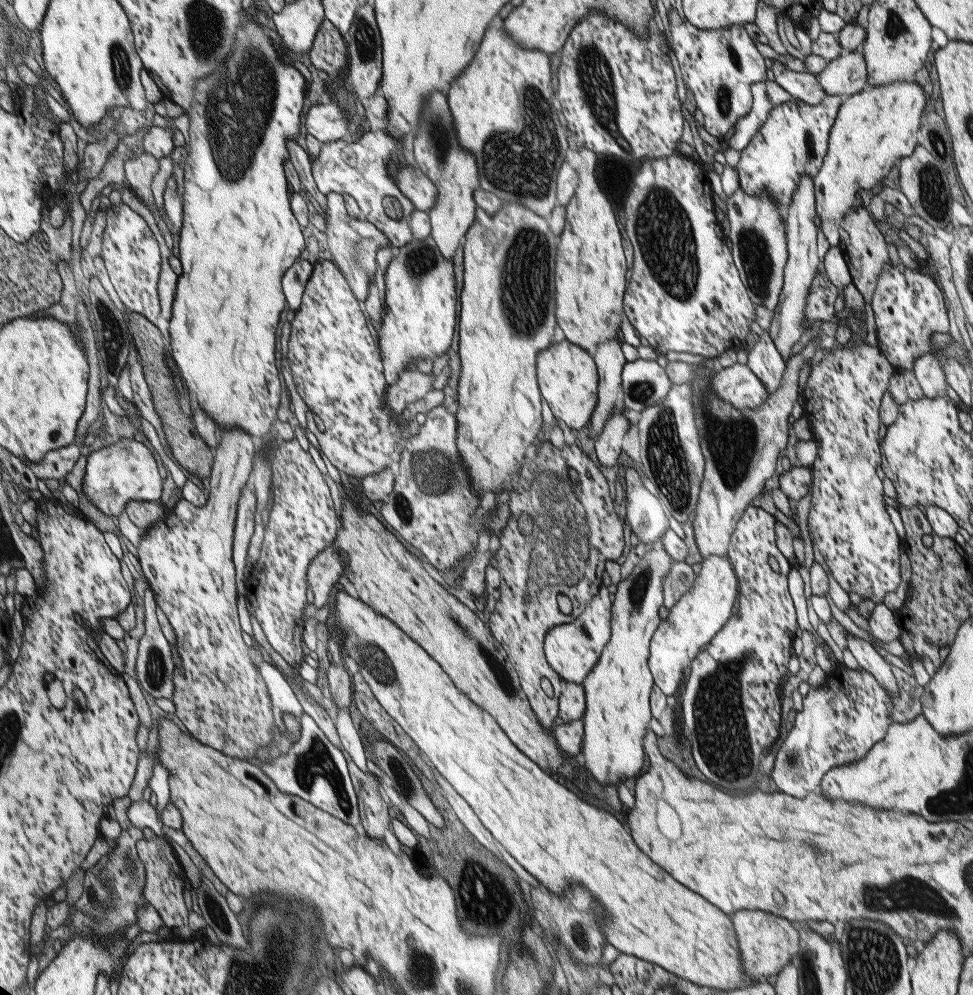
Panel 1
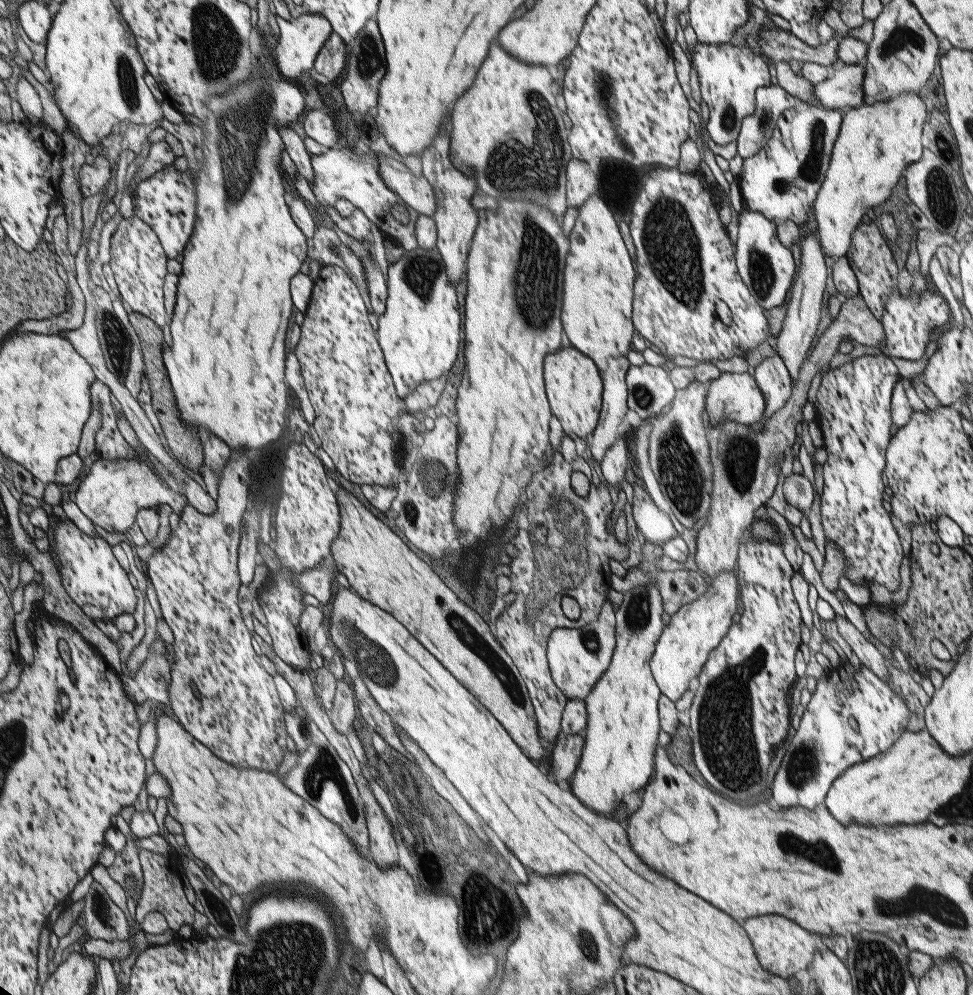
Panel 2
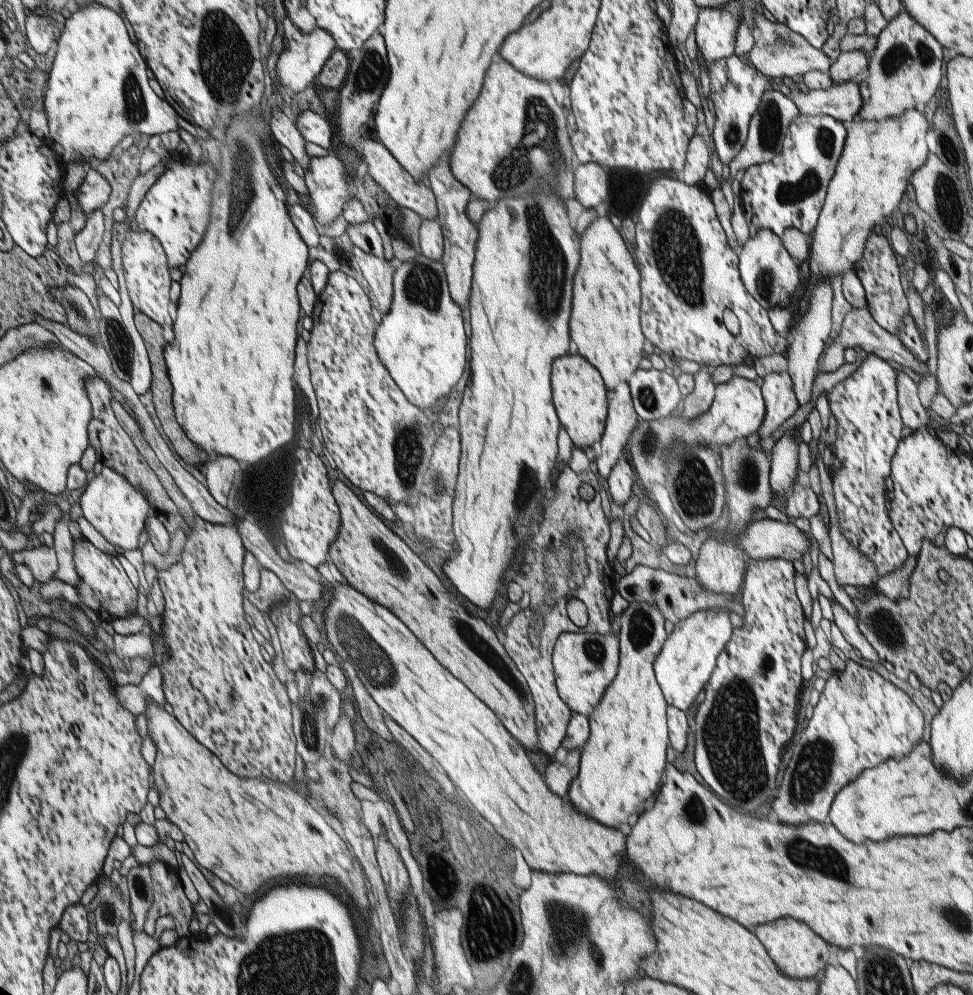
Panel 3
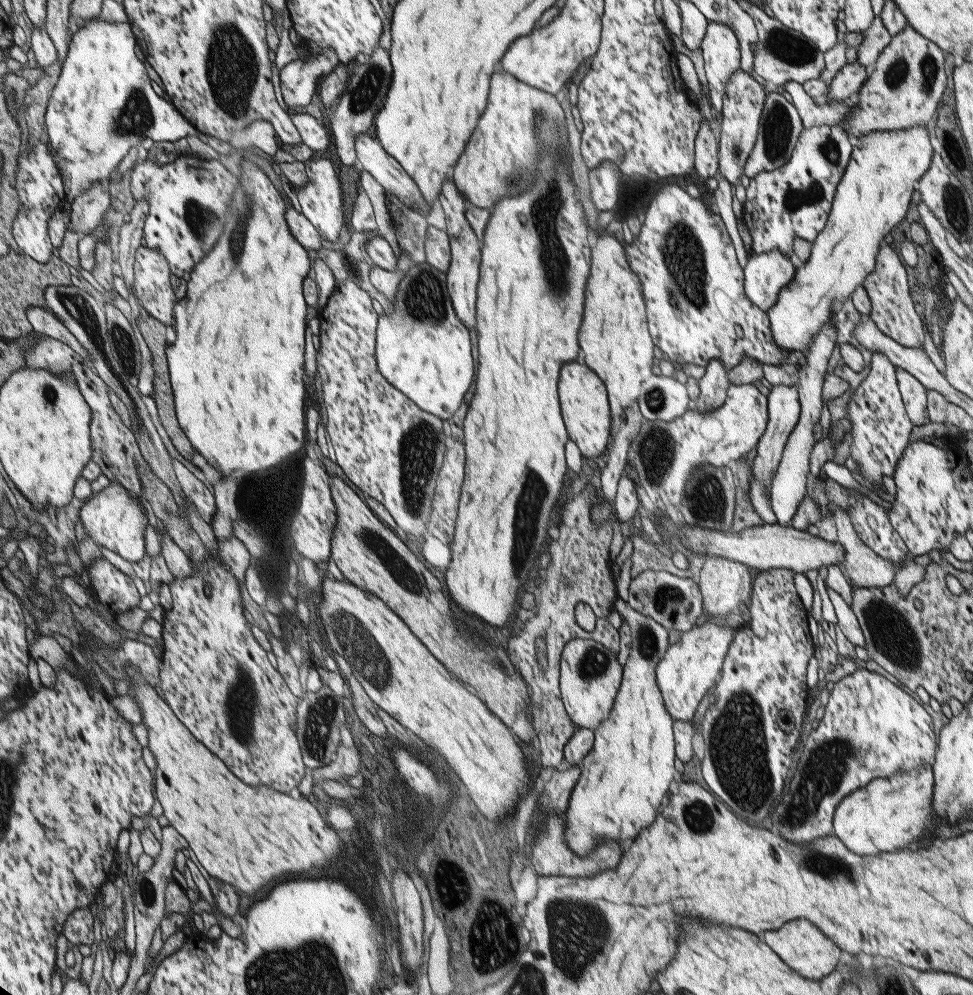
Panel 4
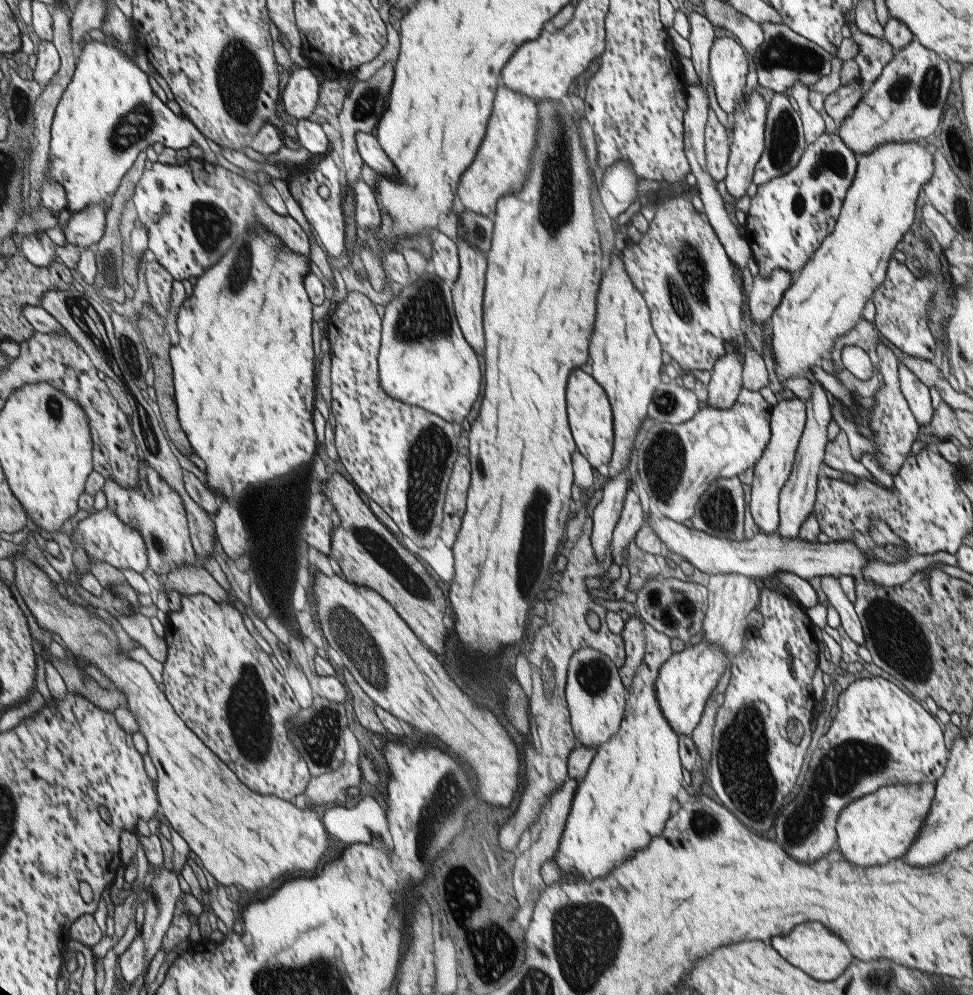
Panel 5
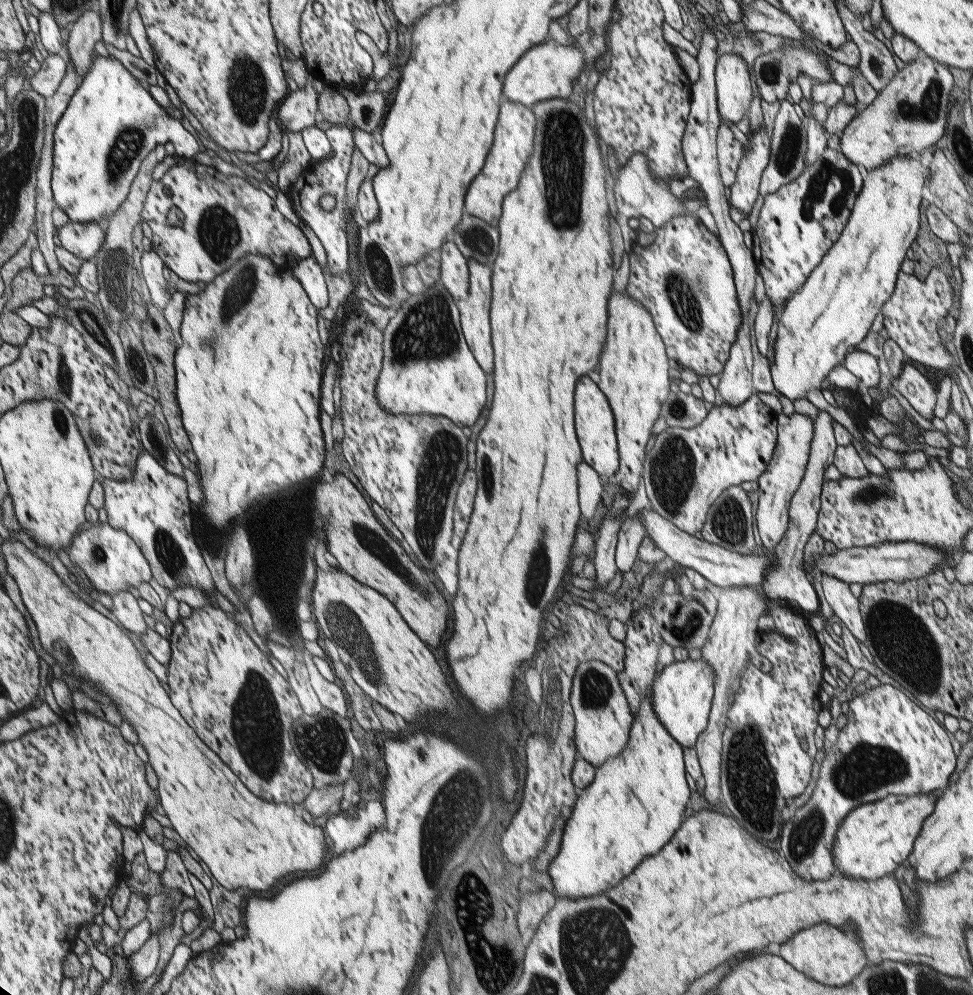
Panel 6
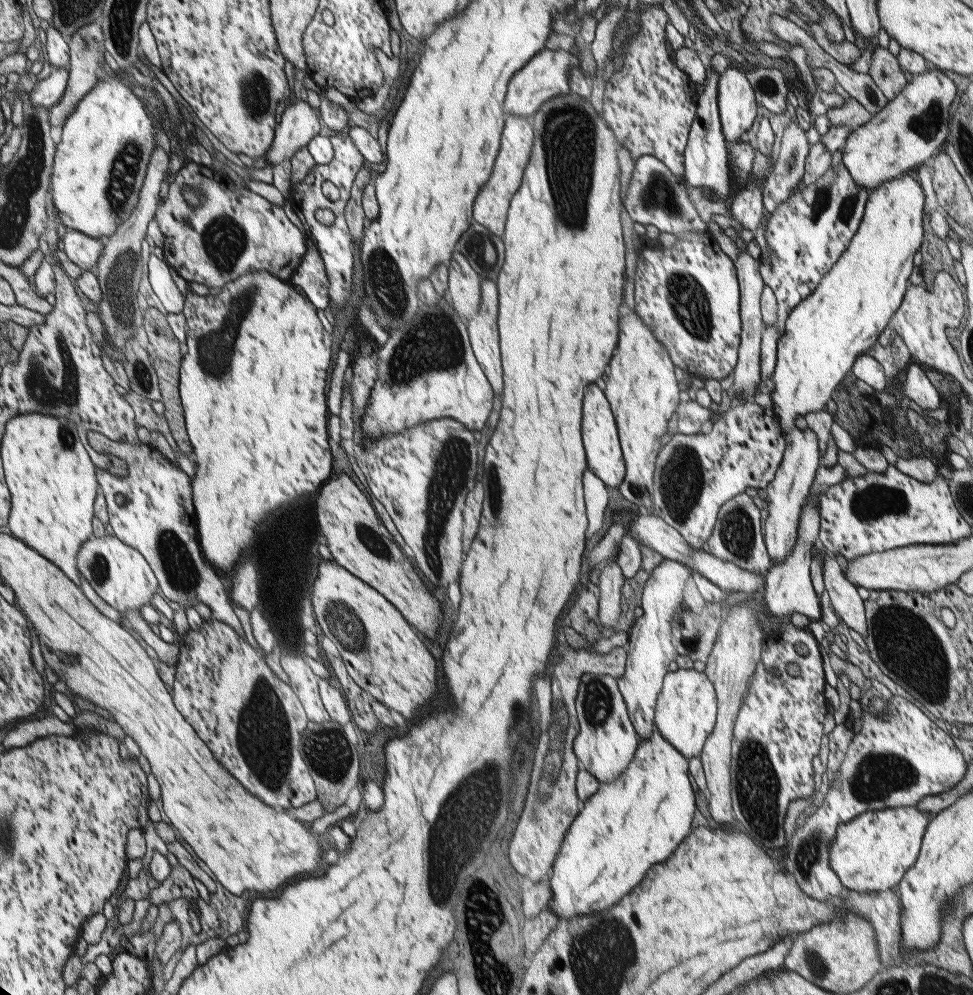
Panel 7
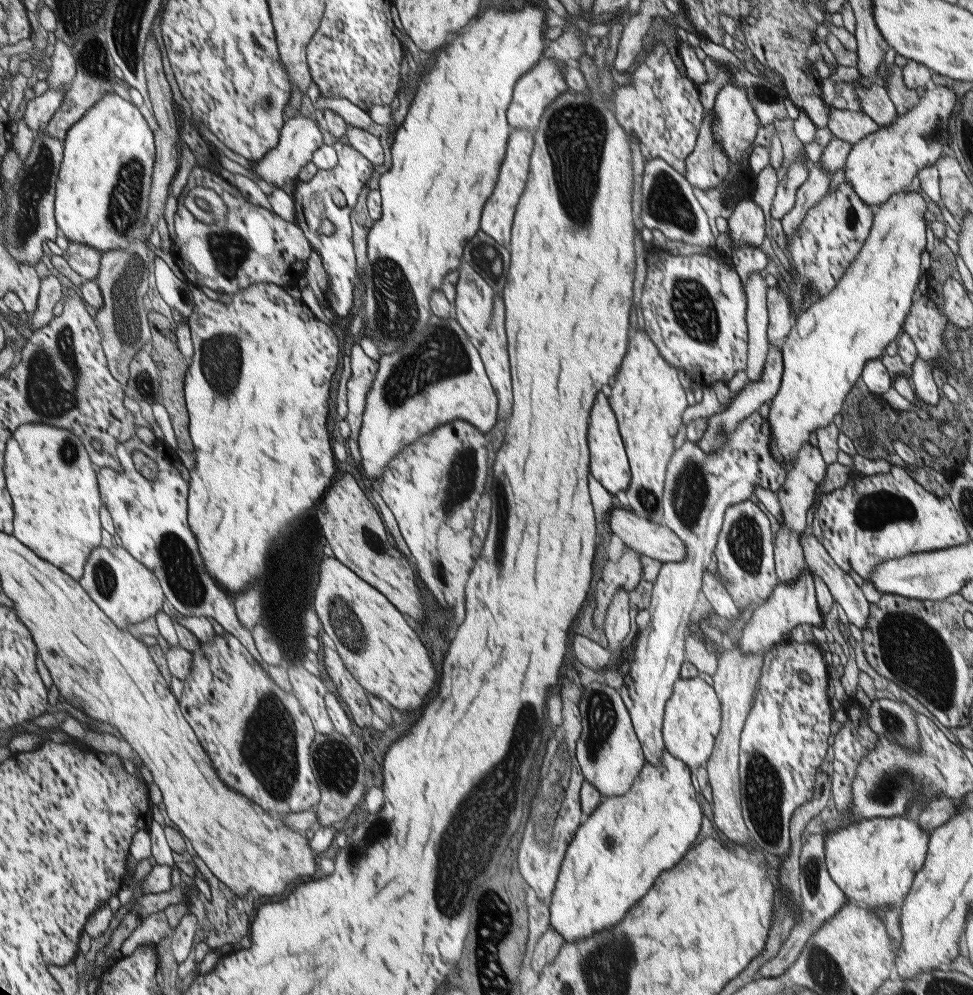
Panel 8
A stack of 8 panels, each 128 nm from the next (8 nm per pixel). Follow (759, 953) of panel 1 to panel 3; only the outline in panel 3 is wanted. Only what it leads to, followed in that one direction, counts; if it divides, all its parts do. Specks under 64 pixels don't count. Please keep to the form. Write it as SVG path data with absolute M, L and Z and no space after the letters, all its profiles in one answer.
M782 918L760 924L754 930L758 940L765 946L766 952L773 958L777 968L794 979L812 979L819 970L828 964L830 952L828 942L817 936L808 925L794 918Z

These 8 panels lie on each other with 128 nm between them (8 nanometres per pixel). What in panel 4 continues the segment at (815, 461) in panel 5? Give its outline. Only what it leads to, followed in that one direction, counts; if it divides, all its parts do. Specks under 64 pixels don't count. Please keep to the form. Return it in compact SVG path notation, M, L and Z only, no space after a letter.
M830 317L818 331L818 335L814 335L812 345L808 347L808 351L803 355L806 357L806 363L799 365L798 369L798 394L801 406L799 422L796 427L789 433L788 441L784 445L784 449L777 467L772 477L771 489L769 490L770 507L775 512L777 522L782 526L792 526L792 516L796 513L801 501L807 495L806 483L807 474L810 471L809 459L813 446L818 442L814 439L814 426L818 424L822 402L822 387L824 384L824 376L827 373L828 360L836 346L836 329L834 328L834 317Z

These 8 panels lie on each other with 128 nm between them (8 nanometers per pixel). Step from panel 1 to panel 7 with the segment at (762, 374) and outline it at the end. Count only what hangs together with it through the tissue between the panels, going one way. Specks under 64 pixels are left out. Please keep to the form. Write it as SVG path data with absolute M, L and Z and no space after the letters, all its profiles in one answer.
M808 427L806 430L791 428L783 436L785 450L779 470L772 482L766 486L765 492L768 503L768 517L764 522L764 544L773 565L785 560L790 554L796 537L798 537L798 523L800 523L800 509L810 496L811 487L816 478L816 471L821 466L817 435Z

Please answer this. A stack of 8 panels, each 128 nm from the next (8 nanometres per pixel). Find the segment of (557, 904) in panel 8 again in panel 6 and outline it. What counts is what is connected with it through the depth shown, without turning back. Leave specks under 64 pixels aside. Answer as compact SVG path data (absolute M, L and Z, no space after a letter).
M651 695L642 698L637 713L633 715L626 747L595 768L594 780L580 790L578 802L568 815L560 850L546 870L552 879L555 896L573 900L574 897L591 897L615 887L642 863L642 859L658 854L682 826L684 806L690 798L682 760L683 746L658 719Z

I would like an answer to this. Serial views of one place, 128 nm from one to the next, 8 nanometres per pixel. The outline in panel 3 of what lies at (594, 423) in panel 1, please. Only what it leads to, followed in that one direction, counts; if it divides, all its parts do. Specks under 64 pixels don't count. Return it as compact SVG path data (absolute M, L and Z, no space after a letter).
M628 384L614 387L610 391L609 402L609 420L606 420L605 433L599 441L600 454L595 461L600 476L606 480L608 480L610 470L623 457L622 449L638 421Z

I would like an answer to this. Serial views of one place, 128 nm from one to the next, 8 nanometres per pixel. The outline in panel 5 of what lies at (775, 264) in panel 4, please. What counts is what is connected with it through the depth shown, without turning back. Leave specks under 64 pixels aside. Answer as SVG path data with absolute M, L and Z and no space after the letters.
M780 267L772 269L770 277L762 277L760 274L753 277L748 304L754 324L769 322L785 292L792 286L794 277L795 274Z

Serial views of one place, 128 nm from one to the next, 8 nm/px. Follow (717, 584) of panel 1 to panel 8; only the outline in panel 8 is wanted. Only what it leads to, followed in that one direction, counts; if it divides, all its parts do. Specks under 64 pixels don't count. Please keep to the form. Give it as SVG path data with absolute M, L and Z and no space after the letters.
M700 677L676 679L664 708L662 738L665 749L692 768L706 766L720 731L720 714L720 702L714 694L714 687Z

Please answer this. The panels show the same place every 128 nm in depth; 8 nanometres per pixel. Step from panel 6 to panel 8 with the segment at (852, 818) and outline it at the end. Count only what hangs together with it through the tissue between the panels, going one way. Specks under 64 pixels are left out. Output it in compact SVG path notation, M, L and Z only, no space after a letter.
M901 815L861 819L825 836L825 862L838 887L849 899L862 901L872 909L901 906L910 891L914 875L922 869L928 851L928 831Z

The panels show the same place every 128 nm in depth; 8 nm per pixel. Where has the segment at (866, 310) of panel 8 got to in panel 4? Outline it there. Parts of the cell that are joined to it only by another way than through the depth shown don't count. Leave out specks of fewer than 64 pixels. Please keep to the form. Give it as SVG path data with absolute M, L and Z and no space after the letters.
M914 125L906 129L872 131L860 137L849 133L853 148L852 155L850 155L849 166L846 167L836 187L825 228L814 239L810 258L805 262L804 267L796 270L796 278L781 291L776 306L767 310L778 347L803 353L808 351L814 335L818 335L820 327L834 316L838 302L851 299L856 286L864 286L866 275L874 271L880 244L888 244L884 237L906 218L914 192L914 182L920 180L922 175L926 174L928 166L932 164L930 162L932 146L926 128L928 126Z

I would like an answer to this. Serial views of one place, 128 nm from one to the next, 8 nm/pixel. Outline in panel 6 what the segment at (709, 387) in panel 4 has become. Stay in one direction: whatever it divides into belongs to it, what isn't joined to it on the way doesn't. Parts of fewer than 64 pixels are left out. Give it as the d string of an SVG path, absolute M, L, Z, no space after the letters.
M702 31L702 41L700 49L695 56L700 66L698 81L691 86L692 94L690 101L690 114L686 119L686 132L682 137L682 152L686 166L688 167L688 176L691 176L698 182L699 188L704 192L706 206L712 213L716 221L718 236L721 237L722 245L730 256L730 264L734 268L734 282L738 290L738 302L740 302L740 312L744 316L744 324L738 329L737 340L730 349L730 357L724 365L724 371L720 374L720 383L716 392L723 397L728 406L736 406L743 403L755 393L754 384L752 384L752 367L754 367L754 354L752 354L752 340L750 340L749 310L751 308L751 299L754 298L754 289L756 286L757 264L753 255L753 250L747 245L747 234L740 230L736 222L730 219L731 204L726 198L726 186L720 176L720 164L718 164L718 152L716 152L716 133L720 125L721 116L717 108L717 92L715 88L716 63L718 54L716 48L718 40L714 31Z

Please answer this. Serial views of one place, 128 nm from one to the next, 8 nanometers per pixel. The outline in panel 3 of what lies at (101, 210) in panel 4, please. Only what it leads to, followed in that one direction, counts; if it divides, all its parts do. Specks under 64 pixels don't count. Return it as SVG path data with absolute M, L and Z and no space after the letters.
M94 168L90 170L84 188L78 192L80 207L90 216L94 211L104 208L104 205L110 201L111 196L112 183L110 183L110 180L106 176L102 176L98 170Z

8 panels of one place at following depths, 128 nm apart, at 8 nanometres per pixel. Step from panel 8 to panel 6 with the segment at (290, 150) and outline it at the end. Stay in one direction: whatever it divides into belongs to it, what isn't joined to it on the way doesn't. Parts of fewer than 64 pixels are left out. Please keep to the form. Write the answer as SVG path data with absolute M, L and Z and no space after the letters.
M310 74L307 86L292 89L279 112L286 132L304 132L306 128L316 126L316 116L321 111L320 96L328 86L329 84Z

